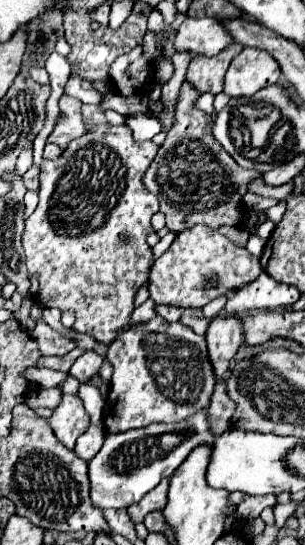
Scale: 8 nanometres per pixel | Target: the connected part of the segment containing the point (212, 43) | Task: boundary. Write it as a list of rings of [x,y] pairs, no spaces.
[[[186,17],[178,28],[174,43],[177,52],[189,51],[193,58],[199,54],[216,55],[234,40],[215,18]]]

